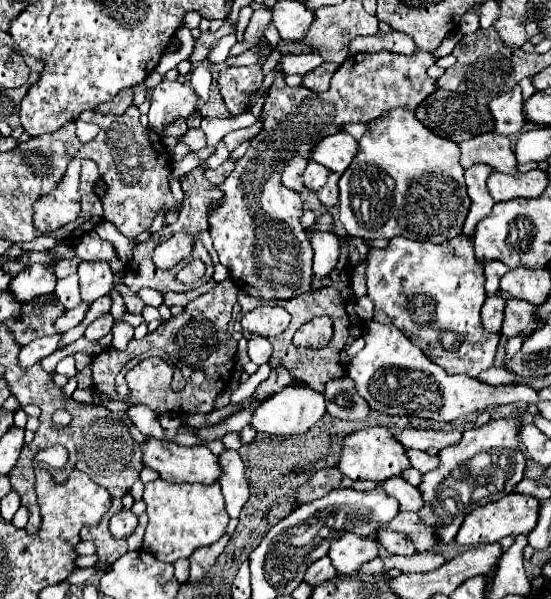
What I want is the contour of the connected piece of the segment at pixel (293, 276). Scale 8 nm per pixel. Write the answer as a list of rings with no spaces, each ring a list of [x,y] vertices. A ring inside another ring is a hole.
[[[391,51],[357,53],[347,57],[347,61],[337,69],[337,73],[331,79],[331,87],[325,93],[313,93],[307,87],[289,87],[285,85],[283,77],[275,79],[263,103],[263,129],[249,141],[249,149],[237,161],[233,173],[219,185],[219,189],[223,191],[221,201],[209,207],[209,233],[213,239],[213,247],[219,255],[221,265],[229,269],[231,279],[237,283],[239,291],[257,299],[291,299],[311,289],[313,249],[309,235],[301,227],[303,201],[299,193],[287,189],[281,183],[281,173],[285,165],[295,155],[309,157],[313,147],[323,137],[341,131],[345,123],[369,123],[397,107],[415,111],[419,103],[425,101],[437,89],[437,83],[427,75],[427,69],[435,65],[435,61],[437,59],[425,51],[417,51],[415,55],[401,55]]]

